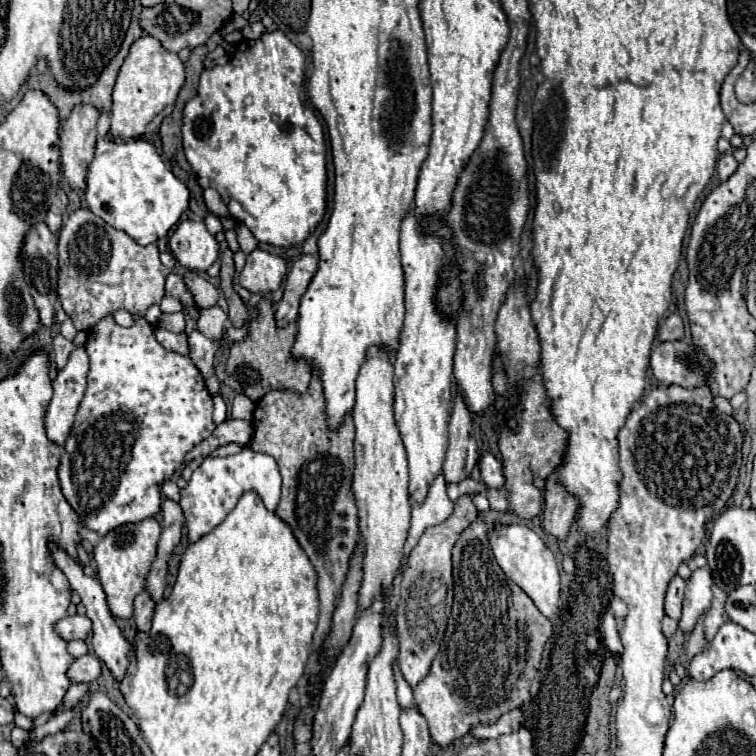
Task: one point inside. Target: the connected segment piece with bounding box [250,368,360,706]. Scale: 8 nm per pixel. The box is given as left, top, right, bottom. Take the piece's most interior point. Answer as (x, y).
(317, 464)

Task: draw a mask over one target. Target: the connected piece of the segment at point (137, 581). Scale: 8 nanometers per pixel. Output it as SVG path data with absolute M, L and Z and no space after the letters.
M148 518L136 524L124 524L112 532L108 532L94 546L94 560L98 566L98 580L106 592L106 600L110 612L120 618L132 618L132 602L144 590L146 574L156 558L156 542L160 538L160 522L156 518Z

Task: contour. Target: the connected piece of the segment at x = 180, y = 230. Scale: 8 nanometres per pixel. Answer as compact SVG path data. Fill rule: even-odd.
M184 220L172 232L168 240L170 252L174 258L188 270L204 272L208 270L220 256L218 242L208 234L204 222Z

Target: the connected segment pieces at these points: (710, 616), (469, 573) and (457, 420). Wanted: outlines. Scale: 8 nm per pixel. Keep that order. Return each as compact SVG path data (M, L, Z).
M718 586L712 588L714 592L714 600L708 608L708 612L704 614L704 636L706 642L710 642L714 638L714 634L718 632L718 628L728 620L728 614L724 612L724 604L726 604L726 592Z
M476 518L460 534L460 540L456 542L452 552L454 606L448 618L448 628L440 644L440 652L430 666L430 672L414 688L416 706L428 720L432 740L438 746L448 746L454 738L466 736L470 726L474 724L494 724L502 714L522 706L522 702L528 700L532 680L538 674L544 644L552 636L552 622L538 614L534 602L530 602L530 598L522 594L520 586L506 578L496 558L492 556L492 546L488 544L488 540L494 528L494 522Z
M458 392L454 398L454 410L448 432L450 432L450 440L448 440L442 472L446 482L460 482L470 476L474 464L480 458L476 440L472 436L472 414L464 402L462 392Z

